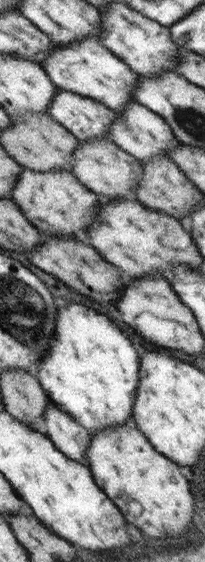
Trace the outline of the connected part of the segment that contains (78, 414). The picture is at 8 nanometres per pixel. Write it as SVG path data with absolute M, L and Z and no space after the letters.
M65 301L59 302L57 337L37 372L52 403L72 413L92 434L135 420L143 357L134 341L108 315L80 303L61 307Z

